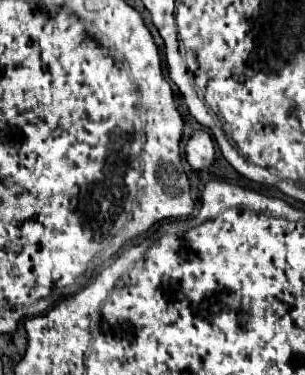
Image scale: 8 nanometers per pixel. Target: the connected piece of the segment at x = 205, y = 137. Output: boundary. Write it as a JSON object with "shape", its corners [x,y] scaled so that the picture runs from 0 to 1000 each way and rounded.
{"shape":[[[669,341],[636,347],[630,363],[616,368],[610,427],[636,453],[682,448],[702,432],[702,384],[695,384],[689,357]]]}

